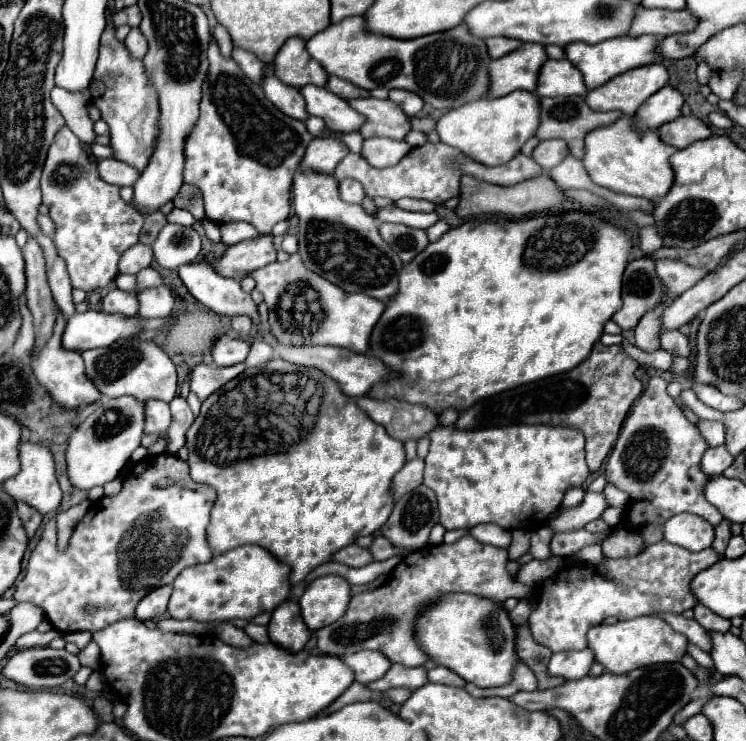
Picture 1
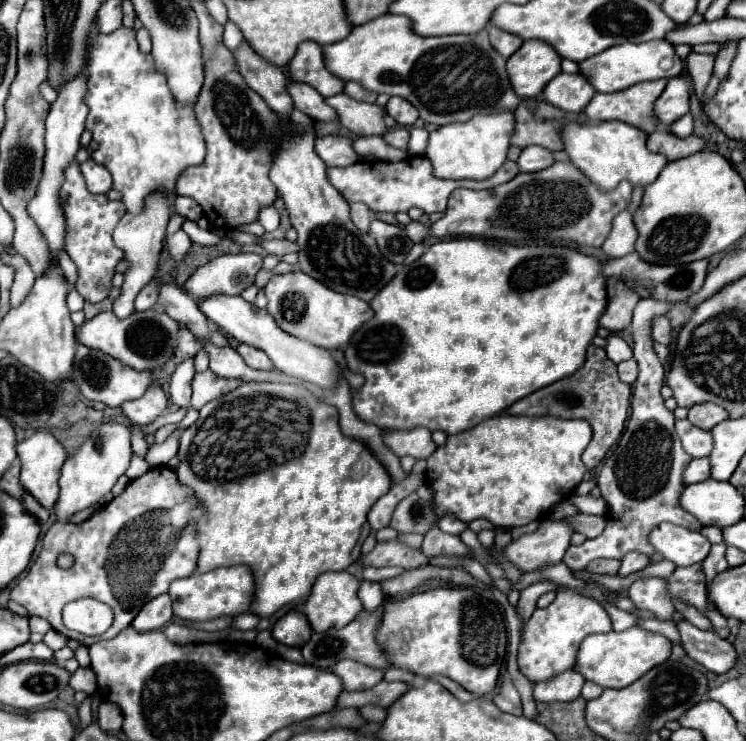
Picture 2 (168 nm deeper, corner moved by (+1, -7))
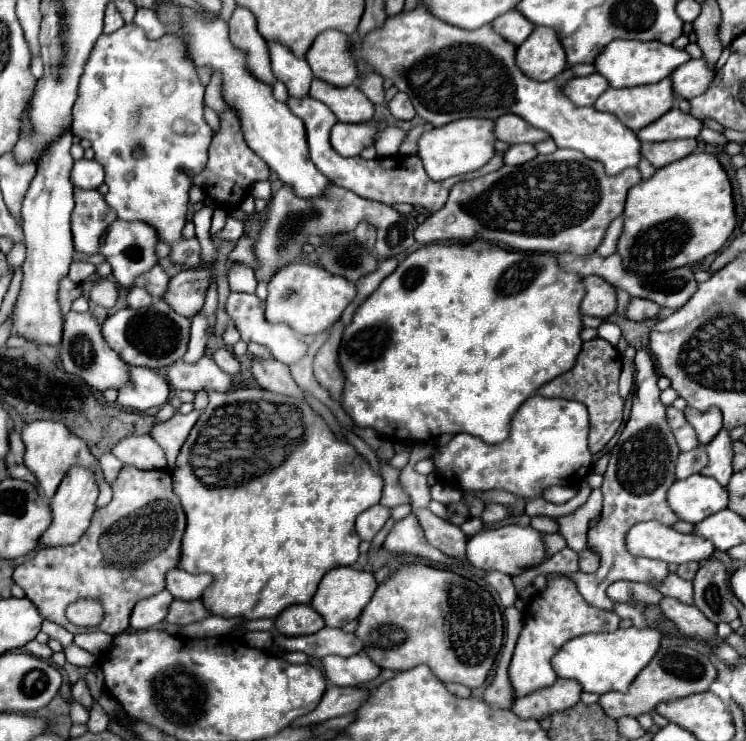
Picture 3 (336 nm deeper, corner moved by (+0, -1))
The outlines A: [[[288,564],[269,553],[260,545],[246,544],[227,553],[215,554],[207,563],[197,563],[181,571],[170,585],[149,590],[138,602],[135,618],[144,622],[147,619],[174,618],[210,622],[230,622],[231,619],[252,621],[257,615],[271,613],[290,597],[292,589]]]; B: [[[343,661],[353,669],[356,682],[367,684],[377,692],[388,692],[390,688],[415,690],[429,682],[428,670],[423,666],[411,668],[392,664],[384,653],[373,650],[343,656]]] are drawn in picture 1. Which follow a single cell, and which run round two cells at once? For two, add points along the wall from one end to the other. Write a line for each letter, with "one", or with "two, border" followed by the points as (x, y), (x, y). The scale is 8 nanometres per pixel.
A: two, border (171, 584), (172, 590), (166, 607), (168, 616)
B: two, border (392, 664), (382, 676), (367, 684)

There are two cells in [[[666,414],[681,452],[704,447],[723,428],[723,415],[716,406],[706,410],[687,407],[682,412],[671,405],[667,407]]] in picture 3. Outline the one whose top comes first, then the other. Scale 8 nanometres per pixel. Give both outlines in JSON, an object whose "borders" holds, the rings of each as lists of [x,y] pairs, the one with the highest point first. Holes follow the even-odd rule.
{"borders":[[[[671,405],[667,407],[666,414],[668,425],[674,434],[677,446],[681,452],[688,452],[701,447],[693,426],[687,422],[684,411],[677,410],[677,408]]],[[[711,406],[706,410],[687,407],[683,411],[687,422],[693,426],[701,447],[708,444],[723,428],[723,415],[716,406]]]]}

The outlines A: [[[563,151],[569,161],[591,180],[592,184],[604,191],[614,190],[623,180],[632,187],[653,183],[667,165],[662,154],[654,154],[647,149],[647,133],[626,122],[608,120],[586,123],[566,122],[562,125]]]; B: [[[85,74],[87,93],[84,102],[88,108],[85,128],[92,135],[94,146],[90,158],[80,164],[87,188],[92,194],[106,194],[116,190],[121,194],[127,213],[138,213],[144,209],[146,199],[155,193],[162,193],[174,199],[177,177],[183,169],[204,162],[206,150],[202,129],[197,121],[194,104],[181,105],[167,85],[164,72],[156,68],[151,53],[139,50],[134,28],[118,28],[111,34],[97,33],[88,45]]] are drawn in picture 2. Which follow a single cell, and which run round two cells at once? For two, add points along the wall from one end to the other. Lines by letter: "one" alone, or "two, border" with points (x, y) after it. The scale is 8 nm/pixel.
A: one
B: two, border (90, 158), (109, 172), (112, 187)

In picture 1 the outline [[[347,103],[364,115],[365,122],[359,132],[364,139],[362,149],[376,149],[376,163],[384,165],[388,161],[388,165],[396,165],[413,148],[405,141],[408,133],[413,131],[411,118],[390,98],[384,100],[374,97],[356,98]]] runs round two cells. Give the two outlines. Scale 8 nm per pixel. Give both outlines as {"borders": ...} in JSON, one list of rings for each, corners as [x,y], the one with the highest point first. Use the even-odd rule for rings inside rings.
{"borders":[[[[374,97],[356,98],[347,103],[364,115],[365,122],[359,132],[363,139],[390,138],[405,141],[408,133],[413,131],[409,115],[390,98],[384,100]]],[[[390,138],[364,139],[362,149],[376,149],[376,163],[396,165],[413,147],[406,141],[396,141]]]]}

